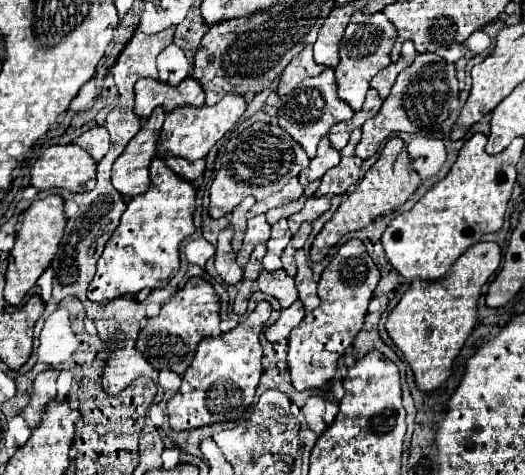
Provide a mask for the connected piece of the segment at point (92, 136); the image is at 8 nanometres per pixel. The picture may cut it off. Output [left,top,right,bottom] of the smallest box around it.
[76,126,110,162]

